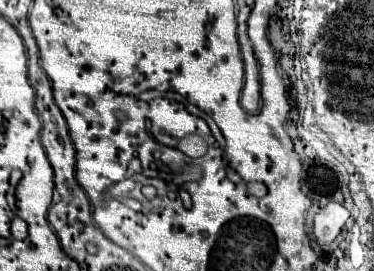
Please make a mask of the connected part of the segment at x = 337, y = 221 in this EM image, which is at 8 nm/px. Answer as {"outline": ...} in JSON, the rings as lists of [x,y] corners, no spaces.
{"outline":[[[329,202],[315,216],[315,238],[319,244],[331,244],[349,218],[349,210],[343,204]]]}

